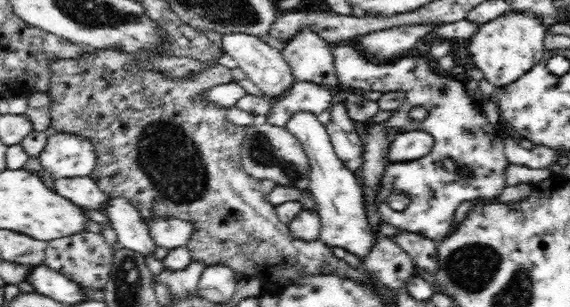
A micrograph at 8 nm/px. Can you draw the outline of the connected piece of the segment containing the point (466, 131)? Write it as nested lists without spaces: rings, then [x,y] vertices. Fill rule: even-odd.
[[[333,45],[333,65],[341,89],[374,90],[374,92],[381,93],[405,92],[404,112],[393,111],[391,117],[380,124],[387,134],[396,135],[412,132],[412,130],[422,130],[433,136],[434,147],[427,156],[416,158],[416,161],[412,162],[396,162],[384,170],[375,201],[381,220],[392,224],[397,230],[415,232],[437,242],[445,238],[450,227],[456,224],[455,213],[462,203],[478,198],[496,201],[503,194],[503,190],[507,187],[506,172],[510,166],[506,153],[504,153],[504,146],[500,143],[498,136],[492,132],[485,113],[478,108],[471,92],[465,87],[465,83],[458,80],[456,75],[452,75],[450,71],[439,70],[433,59],[430,60],[419,53],[380,62],[371,58],[359,47],[352,45]],[[412,106],[425,106],[428,110],[428,118],[424,122],[408,120],[408,110]],[[446,158],[452,158],[455,161],[456,171],[450,172],[443,168],[442,160]]]

